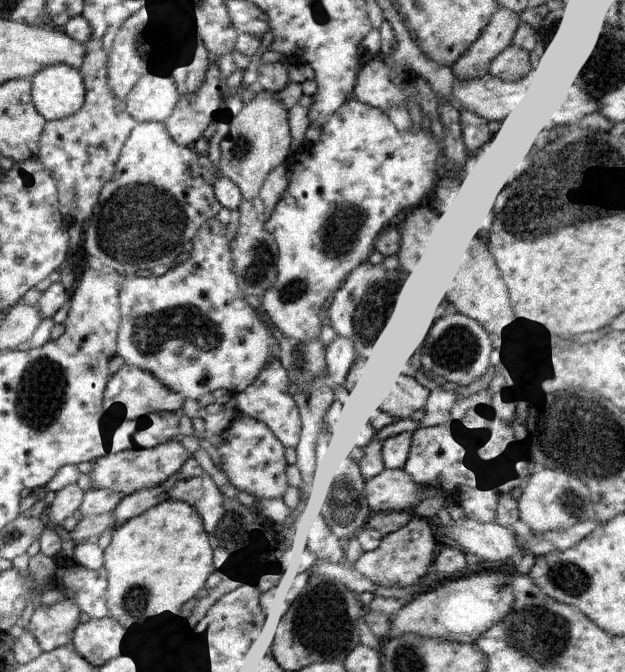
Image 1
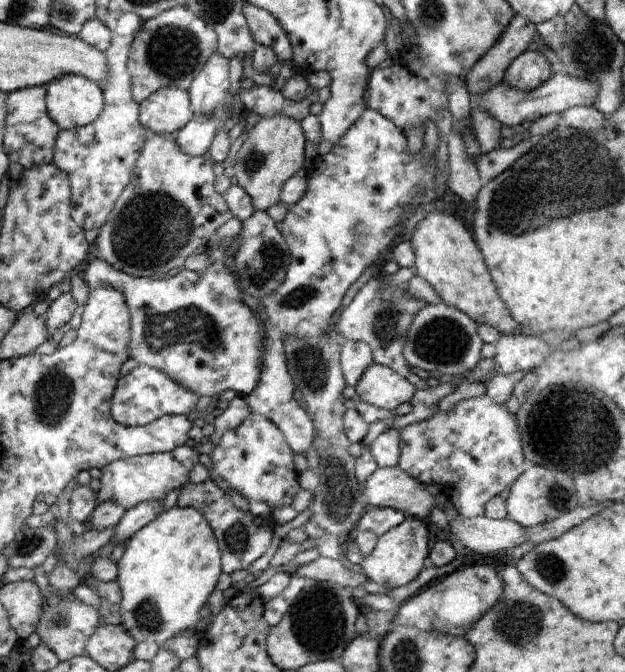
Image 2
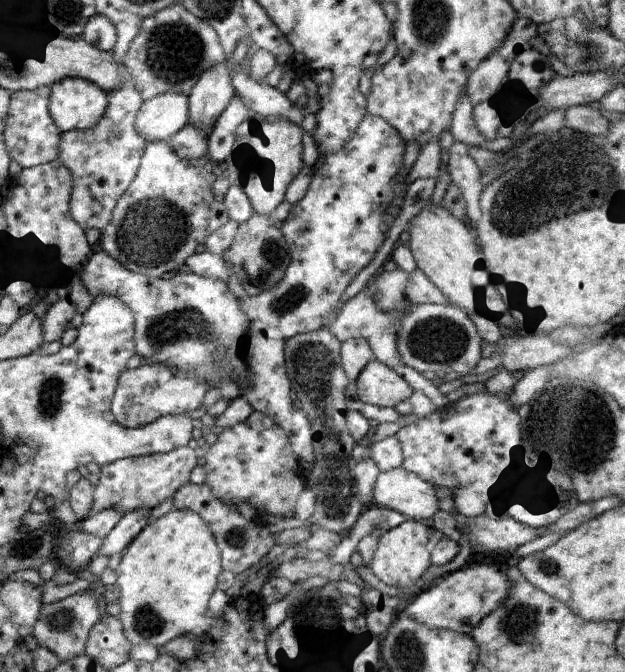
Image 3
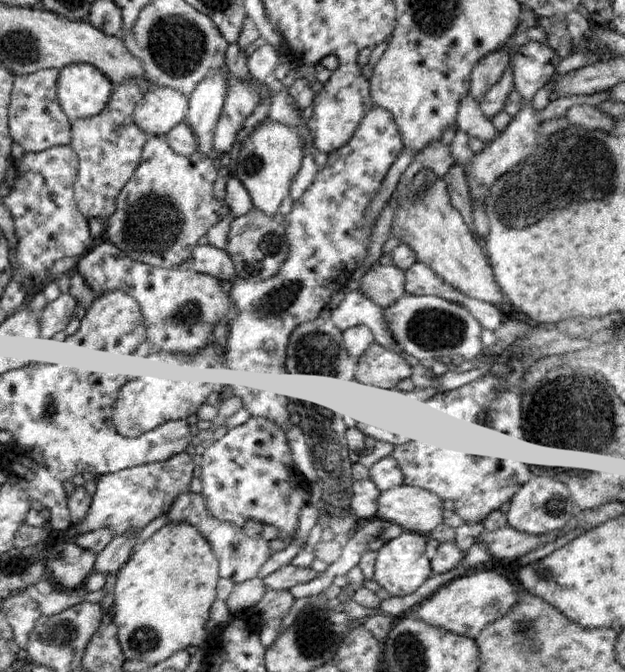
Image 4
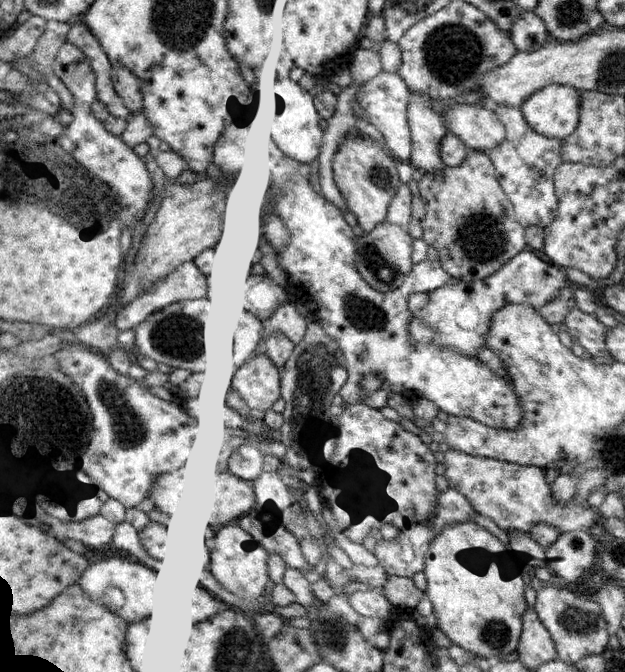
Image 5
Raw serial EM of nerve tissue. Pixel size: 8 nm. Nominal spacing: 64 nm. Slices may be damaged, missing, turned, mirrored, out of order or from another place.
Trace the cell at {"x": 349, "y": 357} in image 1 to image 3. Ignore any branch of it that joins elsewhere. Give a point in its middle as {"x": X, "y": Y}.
{"x": 355, "y": 354}

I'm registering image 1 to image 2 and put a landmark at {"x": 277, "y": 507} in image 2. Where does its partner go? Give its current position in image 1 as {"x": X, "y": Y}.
{"x": 271, "y": 504}

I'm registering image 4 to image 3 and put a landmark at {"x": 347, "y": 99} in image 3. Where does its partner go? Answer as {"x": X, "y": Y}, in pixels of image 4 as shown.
{"x": 349, "y": 87}

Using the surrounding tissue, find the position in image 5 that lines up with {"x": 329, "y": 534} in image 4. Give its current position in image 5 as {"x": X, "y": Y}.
{"x": 311, "y": 528}

